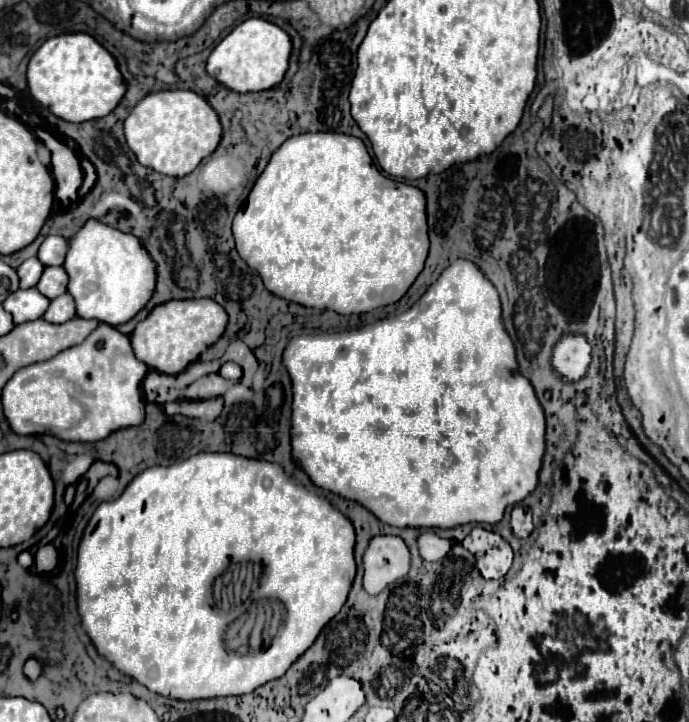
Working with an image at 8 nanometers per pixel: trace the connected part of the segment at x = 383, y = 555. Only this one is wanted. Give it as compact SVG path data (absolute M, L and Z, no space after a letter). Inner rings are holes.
M374 537L364 553L364 589L378 595L386 585L404 577L410 569L410 553L400 537Z

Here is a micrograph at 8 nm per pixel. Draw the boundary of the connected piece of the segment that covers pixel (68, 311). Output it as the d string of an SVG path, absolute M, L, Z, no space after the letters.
M64 293L58 299L52 299L48 311L44 313L44 319L50 323L66 323L72 317L76 317L76 307L70 293Z

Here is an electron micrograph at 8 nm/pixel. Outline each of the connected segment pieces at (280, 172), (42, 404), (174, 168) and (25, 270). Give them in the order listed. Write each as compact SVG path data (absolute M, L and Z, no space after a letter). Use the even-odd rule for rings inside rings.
M300 133L282 143L278 151L270 157L270 163L266 165L266 171L258 177L254 183L244 209L240 209L234 217L232 223L232 233L236 239L236 249L242 255L242 259L260 273L266 289L282 299L300 303L304 307L316 307L316 309L332 309L340 315L352 315L352 313L366 313L374 311L378 307L392 305L404 297L404 293L410 289L418 273L424 269L424 261L428 255L428 223L426 223L426 197L424 193L414 187L406 185L400 181L394 181L374 165L372 157L368 155L368 149L362 139L352 137L352 135L342 135L342 133Z
M102 323L86 337L84 343L74 345L48 361L18 369L2 391L4 415L12 431L18 435L48 433L64 441L100 441L106 439L116 429L142 423L146 405L142 397L142 379L146 377L146 373L148 373L146 363L134 357L130 337Z
M174 89L148 93L126 117L124 135L128 147L144 167L152 167L162 175L184 177L218 147L222 125L218 113L202 95L188 89Z
M30 257L26 259L20 267L18 267L18 275L20 275L20 287L22 289L28 289L28 287L34 287L40 279L44 271L44 265L40 263L38 257Z

